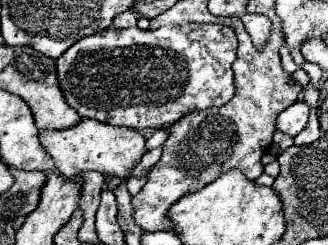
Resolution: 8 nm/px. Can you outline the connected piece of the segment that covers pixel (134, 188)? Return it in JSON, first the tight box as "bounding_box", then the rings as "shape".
{"bounding_box":[127,168,151,196],"shape":[[[151,168],[146,169],[143,172],[142,177],[140,177],[140,178],[129,177],[127,179],[127,189],[128,189],[129,193],[131,194],[131,196],[136,195],[142,189],[142,187],[146,183],[147,175],[150,170],[151,170]]]}

